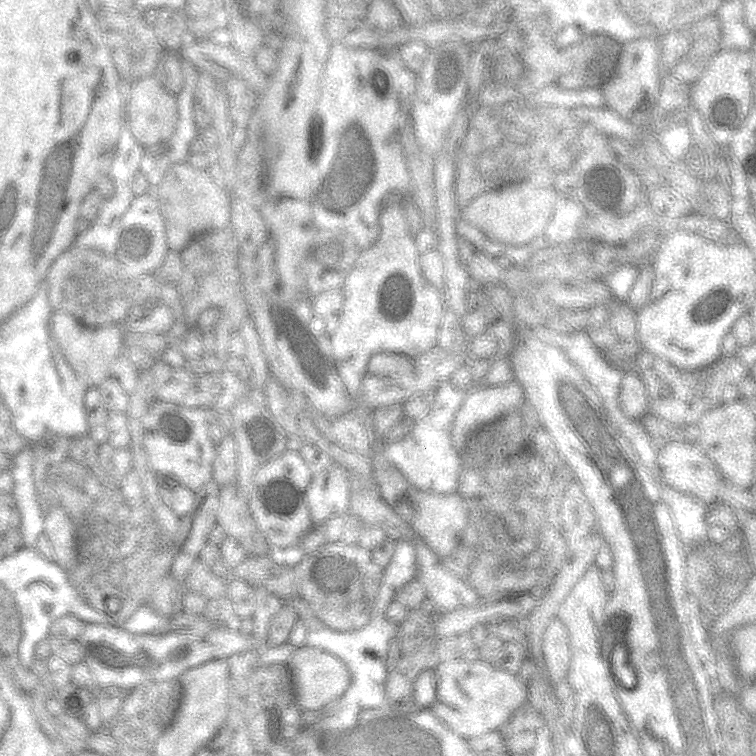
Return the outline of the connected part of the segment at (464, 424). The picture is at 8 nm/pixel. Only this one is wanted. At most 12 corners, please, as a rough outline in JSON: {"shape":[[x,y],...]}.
{"shape":[[515,379],[473,392],[451,425],[460,453],[473,433],[525,400]]}

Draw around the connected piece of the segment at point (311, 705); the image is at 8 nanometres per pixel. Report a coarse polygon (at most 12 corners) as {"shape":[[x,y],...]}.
{"shape":[[302,645],[289,657],[296,702],[317,710],[352,676],[339,658]]}

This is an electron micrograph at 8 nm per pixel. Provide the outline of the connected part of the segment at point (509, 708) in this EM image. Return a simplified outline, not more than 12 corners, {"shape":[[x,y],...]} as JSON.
{"shape":[[460,657],[419,674],[413,695],[464,739],[498,731],[526,685]]}

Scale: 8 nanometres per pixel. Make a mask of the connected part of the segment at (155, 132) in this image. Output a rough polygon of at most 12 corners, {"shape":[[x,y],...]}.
{"shape":[[153,76],[132,85],[129,127],[145,149],[168,140],[177,97]]}

